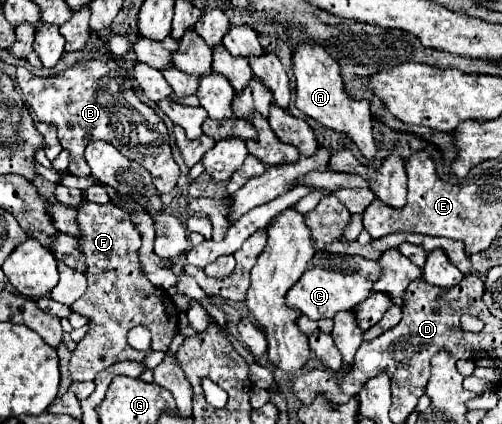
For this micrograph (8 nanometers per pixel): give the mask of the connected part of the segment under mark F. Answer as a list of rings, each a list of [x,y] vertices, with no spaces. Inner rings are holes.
[[[85,202],[77,208],[77,226],[79,226],[79,250],[85,254],[85,264],[87,264],[87,290],[85,294],[71,304],[71,310],[87,316],[91,320],[91,330],[89,334],[77,344],[75,350],[71,352],[71,360],[69,360],[69,376],[73,382],[83,382],[83,380],[93,380],[101,370],[105,370],[107,366],[115,364],[115,362],[123,362],[123,360],[145,360],[147,352],[139,352],[133,350],[127,344],[127,332],[133,326],[147,326],[151,332],[151,348],[153,350],[167,350],[169,342],[173,340],[173,336],[177,334],[177,316],[179,312],[175,312],[169,294],[165,296],[163,290],[155,288],[143,274],[141,274],[141,264],[139,264],[139,246],[141,246],[141,236],[137,232],[137,228],[133,226],[129,212],[121,210],[117,204],[109,202],[109,204],[91,204]]]

